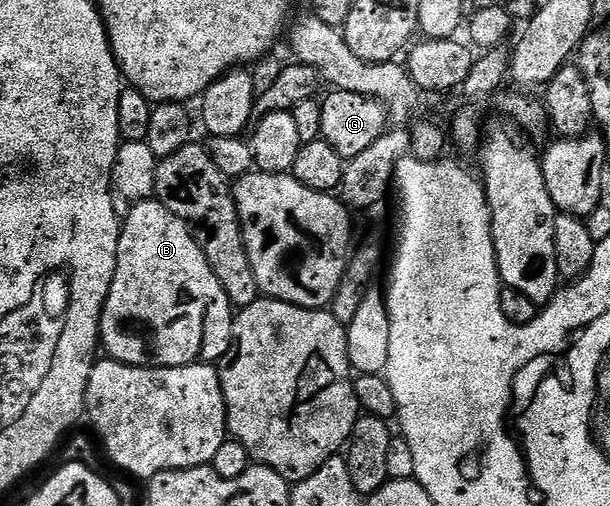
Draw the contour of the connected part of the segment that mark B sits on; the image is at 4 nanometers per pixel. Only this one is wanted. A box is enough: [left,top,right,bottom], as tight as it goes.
[100,200,235,366]

